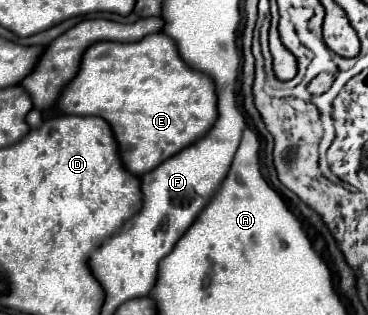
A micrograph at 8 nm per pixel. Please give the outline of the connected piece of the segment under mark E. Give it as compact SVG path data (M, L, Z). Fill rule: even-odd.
M147 35L137 43L101 41L93 43L93 47L87 47L75 79L65 85L55 103L55 109L63 115L95 115L105 119L119 145L123 167L133 175L143 175L201 139L217 121L215 105L215 83L207 75L193 71L183 63L175 41L167 35Z

